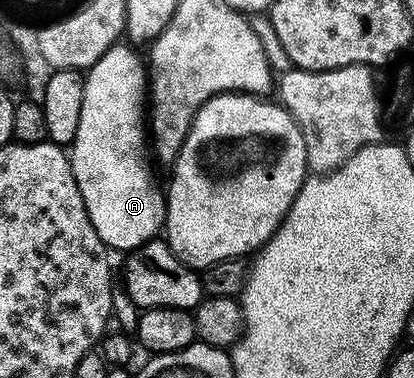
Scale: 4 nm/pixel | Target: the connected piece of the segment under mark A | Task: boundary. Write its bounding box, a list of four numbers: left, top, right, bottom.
[70,44,166,252]

